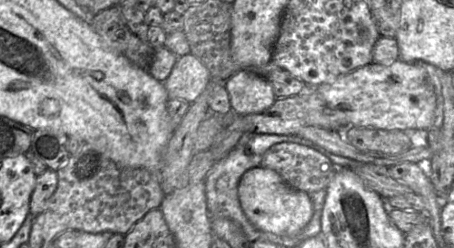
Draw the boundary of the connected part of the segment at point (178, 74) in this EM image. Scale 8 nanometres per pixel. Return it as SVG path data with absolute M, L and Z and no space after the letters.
M189 53L178 58L164 85L170 99L179 98L192 103L208 87L211 80L208 68Z

